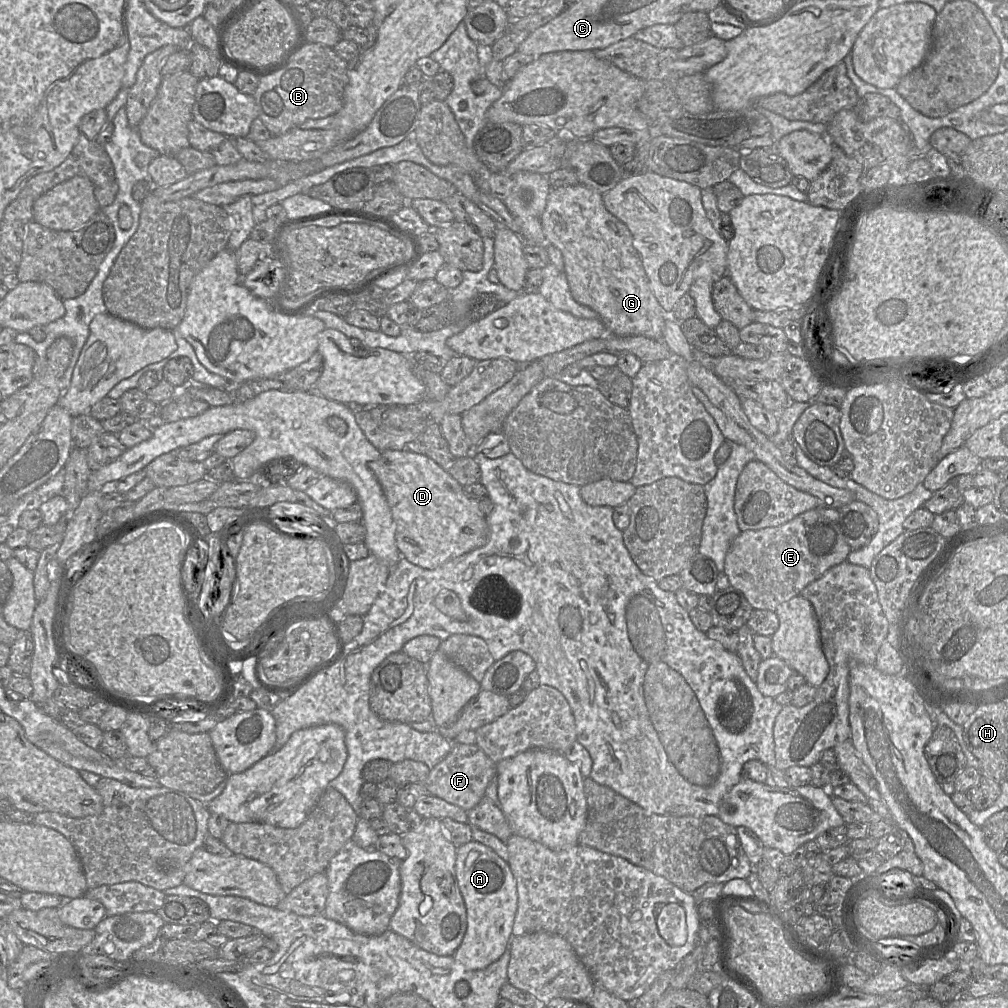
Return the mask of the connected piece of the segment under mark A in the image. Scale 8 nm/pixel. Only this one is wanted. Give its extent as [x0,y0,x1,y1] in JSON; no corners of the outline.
[453,840,517,970]

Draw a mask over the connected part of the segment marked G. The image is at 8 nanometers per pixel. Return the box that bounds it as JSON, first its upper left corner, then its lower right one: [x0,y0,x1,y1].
[541,183,672,340]

